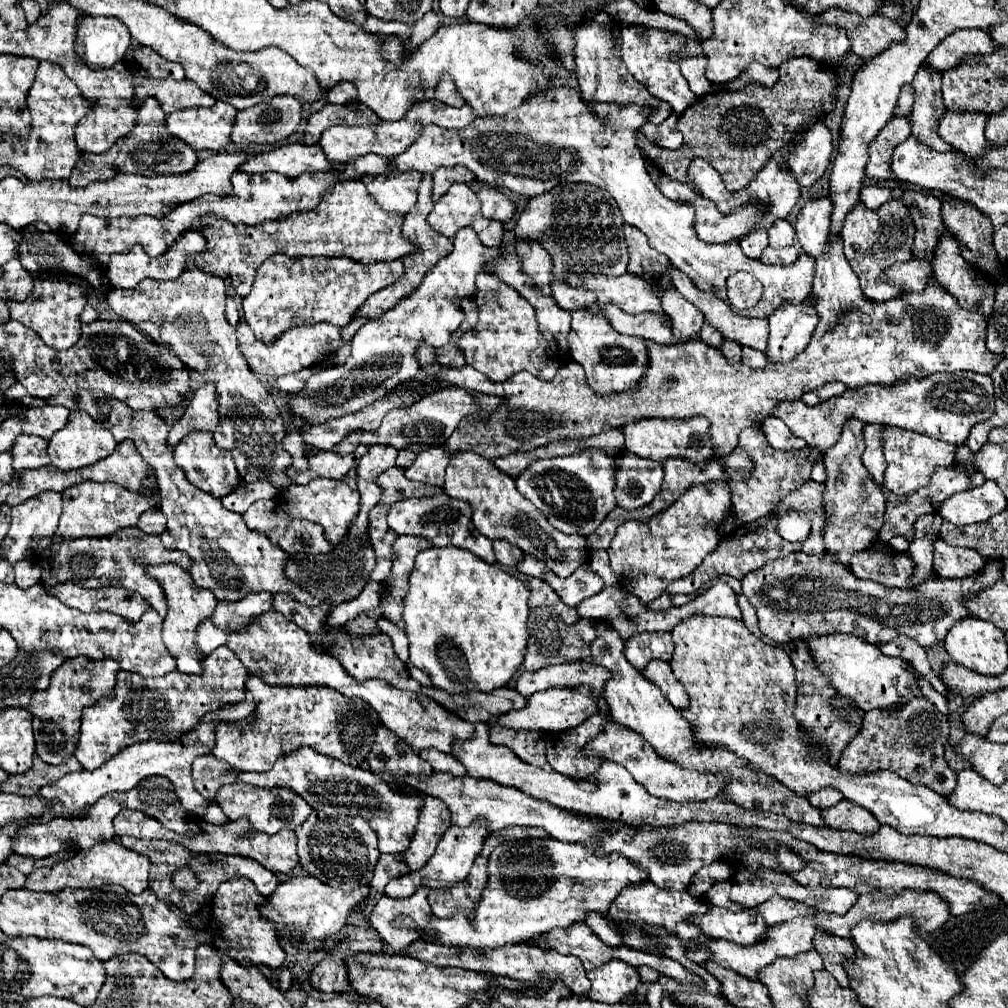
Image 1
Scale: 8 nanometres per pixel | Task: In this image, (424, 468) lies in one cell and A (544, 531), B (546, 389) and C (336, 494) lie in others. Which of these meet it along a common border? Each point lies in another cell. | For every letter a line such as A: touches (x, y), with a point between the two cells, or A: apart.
A: touches (445, 470)
B: touches (447, 449)
C: apart

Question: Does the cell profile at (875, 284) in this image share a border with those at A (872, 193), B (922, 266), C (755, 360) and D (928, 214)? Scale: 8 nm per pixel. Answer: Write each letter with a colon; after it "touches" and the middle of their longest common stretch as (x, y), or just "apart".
A: touches (875, 209)
B: touches (891, 281)
C: apart
D: touches (912, 221)

